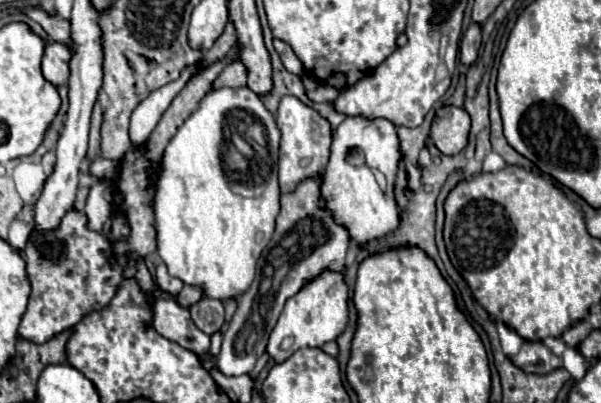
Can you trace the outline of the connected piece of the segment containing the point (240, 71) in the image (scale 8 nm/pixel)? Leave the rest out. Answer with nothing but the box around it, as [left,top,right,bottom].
[214,61,248,87]

